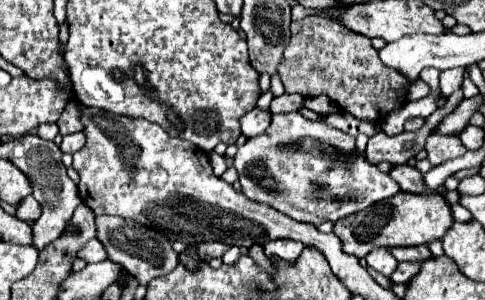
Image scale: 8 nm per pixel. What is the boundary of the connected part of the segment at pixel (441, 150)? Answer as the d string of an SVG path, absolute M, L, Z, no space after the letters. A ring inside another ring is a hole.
M431 135L425 143L425 151L427 151L427 159L431 161L431 165L441 165L447 159L455 159L461 157L467 149L463 147L459 137L441 137L441 135Z

